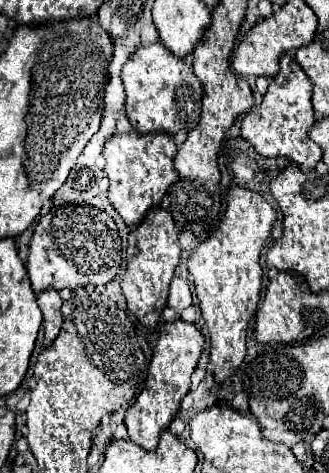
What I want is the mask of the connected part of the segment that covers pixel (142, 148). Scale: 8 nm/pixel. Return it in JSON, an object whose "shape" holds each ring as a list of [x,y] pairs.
{"shape":[[[133,130],[127,134],[113,134],[105,142],[103,156],[105,172],[109,178],[109,202],[125,220],[125,224],[139,224],[147,210],[161,202],[169,184],[177,180],[173,170],[175,152],[177,146],[173,142],[173,136],[167,132],[139,134]]]}

